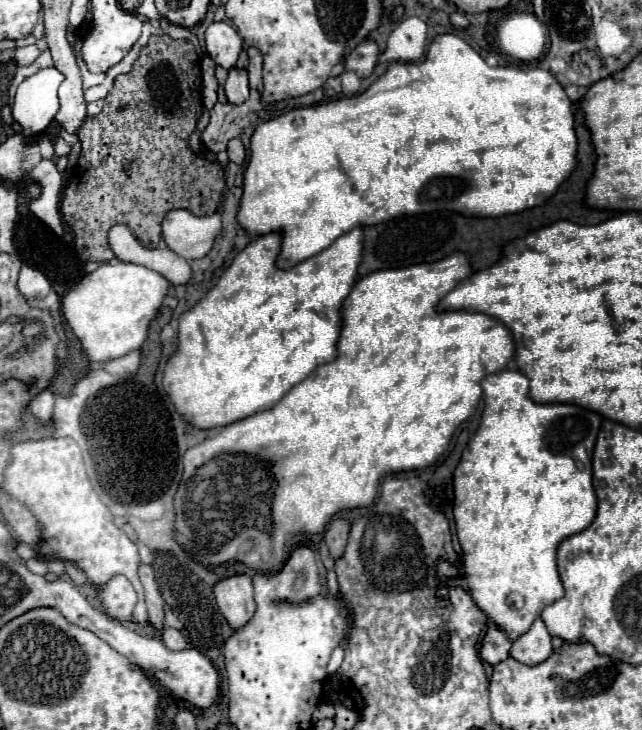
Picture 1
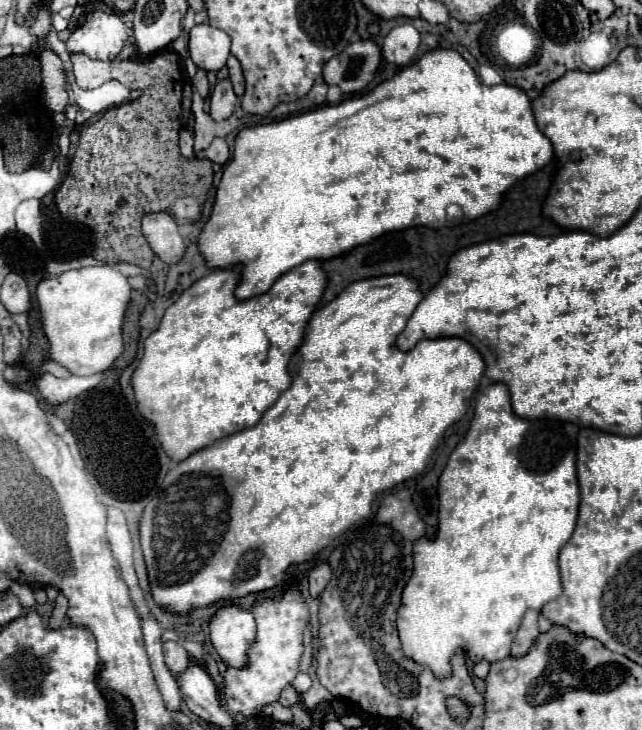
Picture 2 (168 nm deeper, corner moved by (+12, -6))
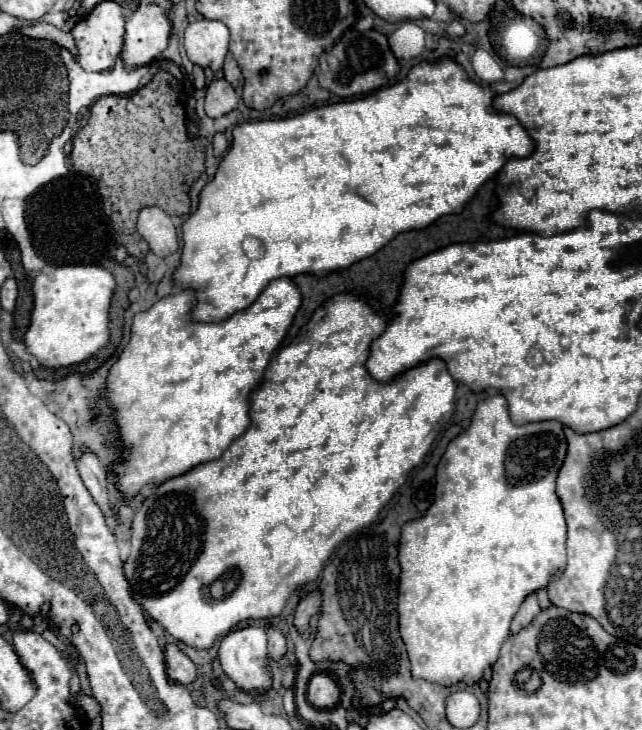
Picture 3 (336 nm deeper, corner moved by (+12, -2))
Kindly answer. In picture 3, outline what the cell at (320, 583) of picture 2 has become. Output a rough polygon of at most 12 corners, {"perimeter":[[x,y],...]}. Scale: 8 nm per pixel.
{"perimeter":[[320,590],[304,596],[296,608],[294,624],[308,634],[308,620],[320,610]]}

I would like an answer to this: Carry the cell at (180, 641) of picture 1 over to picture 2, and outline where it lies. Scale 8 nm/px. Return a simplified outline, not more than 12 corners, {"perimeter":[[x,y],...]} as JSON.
{"perimeter":[[164,642],[164,664],[172,674],[190,666],[190,656],[182,644]]}

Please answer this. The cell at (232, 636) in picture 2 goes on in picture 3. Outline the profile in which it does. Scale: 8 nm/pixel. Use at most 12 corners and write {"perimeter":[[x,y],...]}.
{"perimeter":[[260,626],[220,640],[222,670],[244,692],[268,690],[266,632]]}

